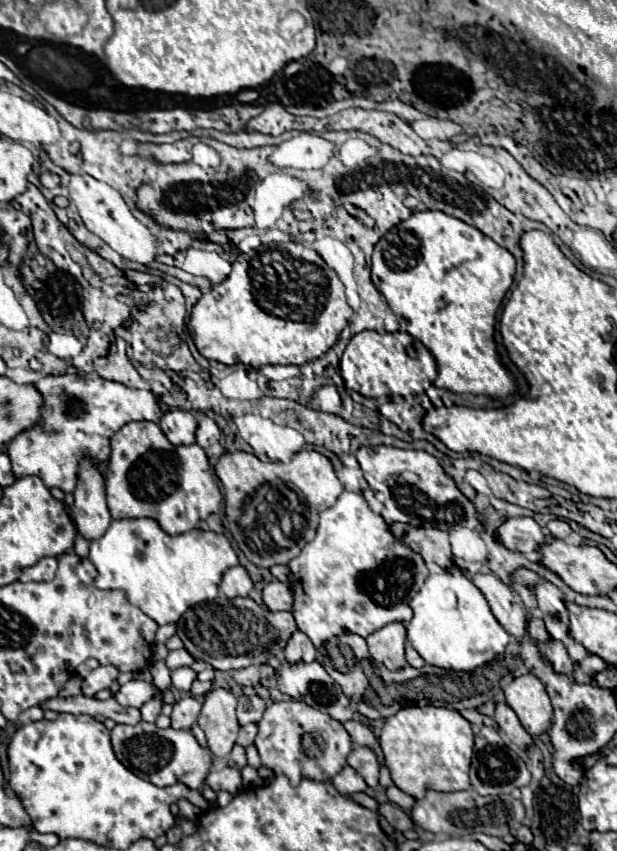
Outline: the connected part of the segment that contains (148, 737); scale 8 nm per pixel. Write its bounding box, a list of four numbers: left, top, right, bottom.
[111,721,211,789]

